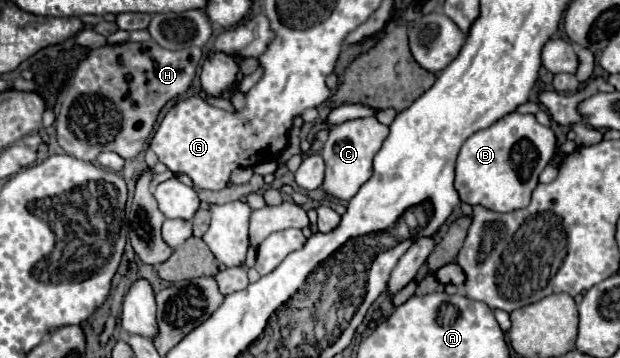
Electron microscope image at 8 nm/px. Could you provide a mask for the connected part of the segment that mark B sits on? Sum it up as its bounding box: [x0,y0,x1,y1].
[456,113,558,213]

